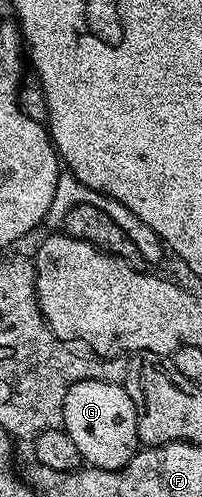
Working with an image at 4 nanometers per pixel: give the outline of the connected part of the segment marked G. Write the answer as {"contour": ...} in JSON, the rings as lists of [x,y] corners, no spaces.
{"contour":[[[79,381],[66,391],[64,432],[74,439],[80,460],[93,469],[121,469],[138,451],[138,415],[134,399],[123,385],[109,381]]]}

